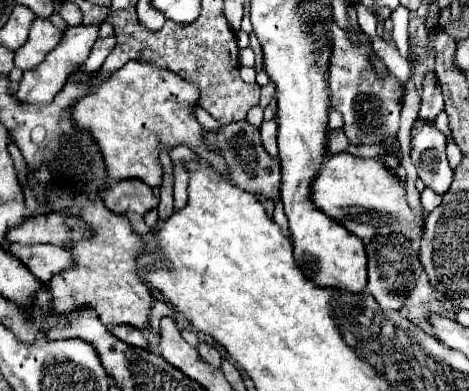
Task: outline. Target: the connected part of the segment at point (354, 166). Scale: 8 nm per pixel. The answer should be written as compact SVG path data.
M340 152L334 156L328 156L320 168L320 174L314 178L312 186L312 200L314 204L338 220L344 228L348 228L352 234L356 234L362 240L372 240L376 236L404 236L406 240L420 240L424 236L424 216L418 216L412 212L406 200L406 180L400 180L394 176L384 164L380 164L374 158L358 158L348 152Z

